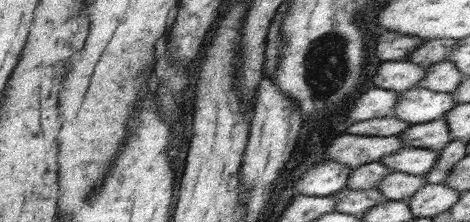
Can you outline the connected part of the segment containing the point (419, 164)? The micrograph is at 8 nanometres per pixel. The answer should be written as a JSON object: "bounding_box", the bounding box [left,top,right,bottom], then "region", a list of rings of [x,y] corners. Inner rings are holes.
{"bounding_box":[378,146,438,176],"region":[[[403,146],[392,154],[382,156],[378,161],[384,163],[393,171],[420,176],[428,174],[436,166],[438,151]]]}

